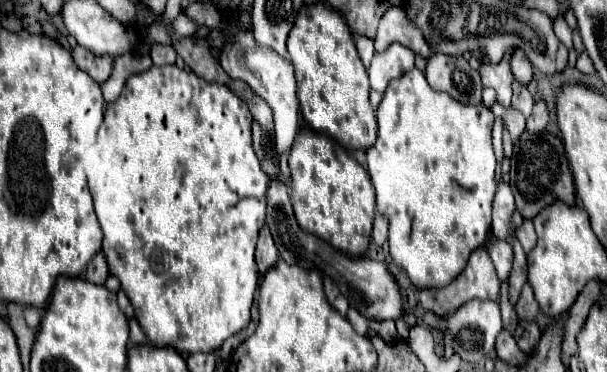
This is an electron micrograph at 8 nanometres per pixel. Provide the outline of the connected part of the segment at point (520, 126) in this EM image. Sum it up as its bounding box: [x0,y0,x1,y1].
[491,103,525,140]

